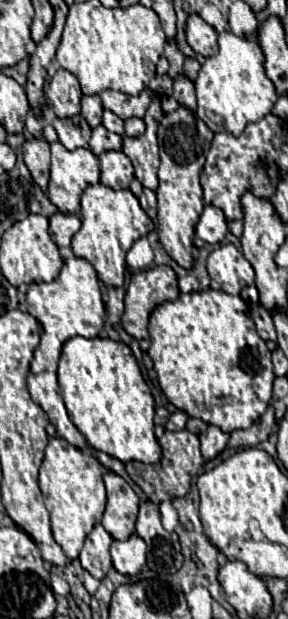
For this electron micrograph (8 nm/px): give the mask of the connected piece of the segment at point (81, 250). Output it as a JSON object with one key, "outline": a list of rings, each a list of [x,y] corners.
{"outline":[[[102,182],[90,184],[82,192],[80,220],[82,220],[82,228],[72,238],[74,254],[86,258],[106,286],[122,286],[124,272],[126,272],[126,252],[130,250],[134,240],[146,236],[154,228],[152,220],[148,218],[138,198],[128,188],[112,190]]]}

